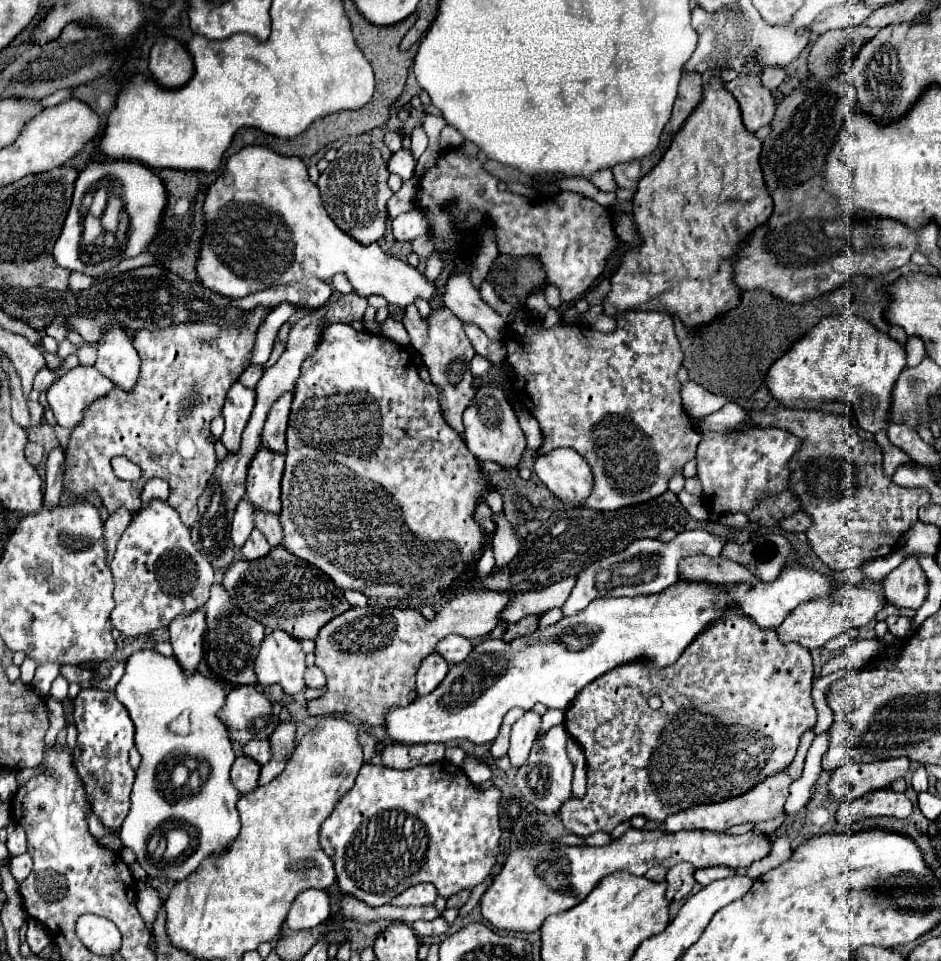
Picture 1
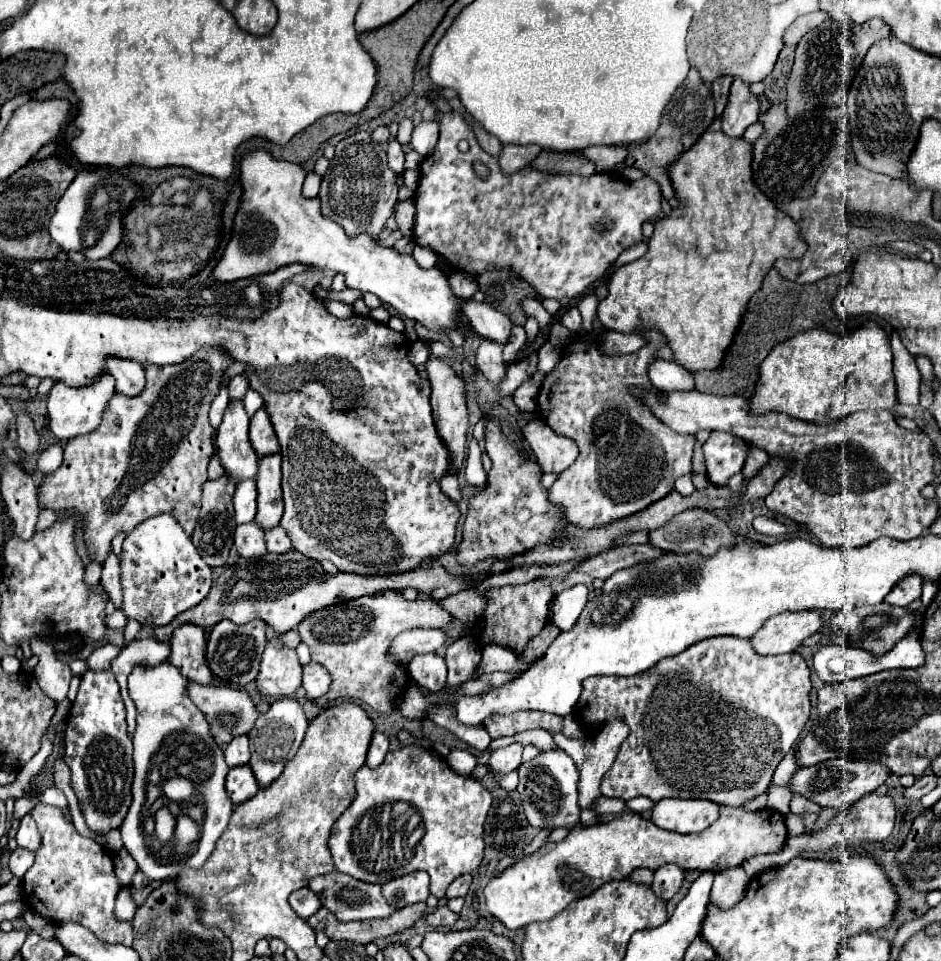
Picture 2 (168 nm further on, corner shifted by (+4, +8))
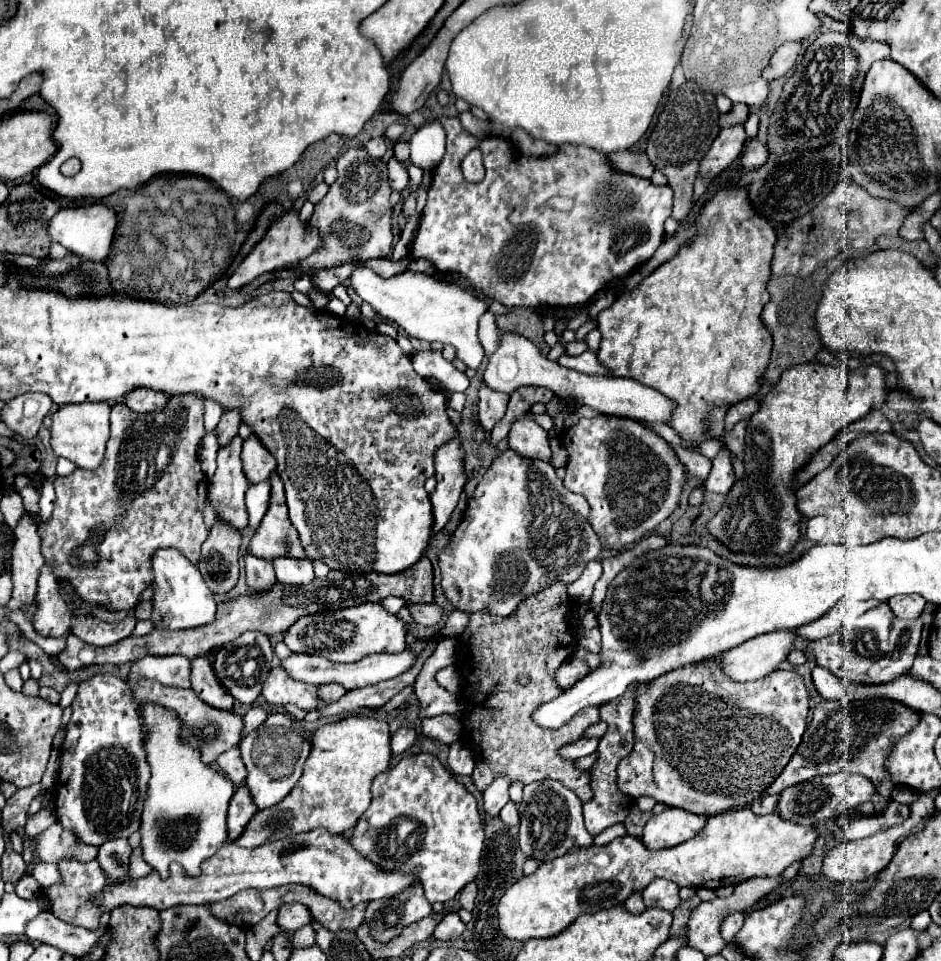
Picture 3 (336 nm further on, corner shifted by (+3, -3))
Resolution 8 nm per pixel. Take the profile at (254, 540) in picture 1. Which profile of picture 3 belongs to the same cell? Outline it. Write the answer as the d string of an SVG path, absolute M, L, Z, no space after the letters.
M244 555L244 563L246 563L246 581L252 593L260 593L270 589L276 583L276 575L274 575L274 567L268 559L258 559L256 555Z

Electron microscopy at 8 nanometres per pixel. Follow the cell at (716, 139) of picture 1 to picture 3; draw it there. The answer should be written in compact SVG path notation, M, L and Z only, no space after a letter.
M724 185L720 187L714 195L710 195L704 203L704 207L698 213L696 219L696 227L698 233L696 237L688 239L686 243L682 243L682 247L678 249L678 253L662 263L660 267L656 267L634 291L626 291L622 293L608 309L604 309L602 313L598 313L596 321L598 321L598 331L602 333L602 343L600 343L600 351L598 351L598 359L616 375L616 377L632 377L638 379L640 383L654 387L656 391L664 393L666 397L674 399L678 403L678 409L672 415L672 427L682 435L682 439L690 441L690 443L700 443L704 441L704 421L706 421L706 413L710 405L722 405L722 403L738 403L742 399L748 399L750 395L754 395L760 387L758 379L762 375L762 371L768 365L770 359L770 349L772 349L772 337L766 331L766 327L760 321L760 313L764 309L764 305L770 301L768 291L766 291L766 283L770 279L770 263L774 257L774 243L776 243L776 233L774 227L770 225L768 219L762 219L762 215L754 213L754 207L750 207L750 199L746 199L746 189L738 187L738 185Z

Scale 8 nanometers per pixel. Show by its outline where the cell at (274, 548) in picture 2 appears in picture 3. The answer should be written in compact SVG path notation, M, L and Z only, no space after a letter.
M272 559L272 565L276 569L278 581L282 583L304 585L314 579L312 561L308 559Z

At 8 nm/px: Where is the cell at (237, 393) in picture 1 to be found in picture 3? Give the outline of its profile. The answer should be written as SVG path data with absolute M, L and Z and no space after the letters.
M236 435L226 447L218 451L218 469L208 481L208 493L218 519L230 523L240 531L248 525L244 493L250 487L250 481L244 475L240 459L242 443L242 437Z

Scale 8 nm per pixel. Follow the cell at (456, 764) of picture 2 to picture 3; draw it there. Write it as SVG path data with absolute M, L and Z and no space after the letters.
M454 743L450 745L450 755L448 755L448 767L454 775L471 776L472 775L472 751L462 745L462 743Z

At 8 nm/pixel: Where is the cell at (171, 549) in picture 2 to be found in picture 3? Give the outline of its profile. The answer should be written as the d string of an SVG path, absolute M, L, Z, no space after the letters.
M174 547L154 551L150 563L152 563L150 587L154 591L150 621L154 623L154 629L190 629L190 627L198 627L214 621L214 613L216 613L214 595L206 587L194 563L190 563Z

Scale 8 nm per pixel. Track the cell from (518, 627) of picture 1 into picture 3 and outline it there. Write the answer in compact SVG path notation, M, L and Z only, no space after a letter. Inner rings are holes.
M554 581L546 591L526 597L508 617L492 615L490 611L476 611L470 615L470 623L460 637L460 673L464 675L462 697L466 701L468 695L470 701L462 719L462 741L474 753L476 769L472 779L480 791L484 791L498 773L506 773L512 781L522 783L558 779L584 803L592 799L588 771L578 771L572 761L560 759L558 749L578 741L590 725L600 721L598 707L586 707L560 729L542 729L530 719L530 713L540 703L554 699L562 691L552 675L570 659L576 647L576 637L570 629L574 605L574 599L566 593L566 585ZM522 675L530 679L528 685L518 683Z

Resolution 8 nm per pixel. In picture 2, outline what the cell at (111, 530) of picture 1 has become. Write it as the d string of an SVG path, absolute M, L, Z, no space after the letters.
M111 554L103 566L103 576L101 576L101 584L105 586L105 590L111 594L111 602L115 604L115 608L121 608L123 604L123 588L121 588L121 568L119 568L119 560L115 554Z

